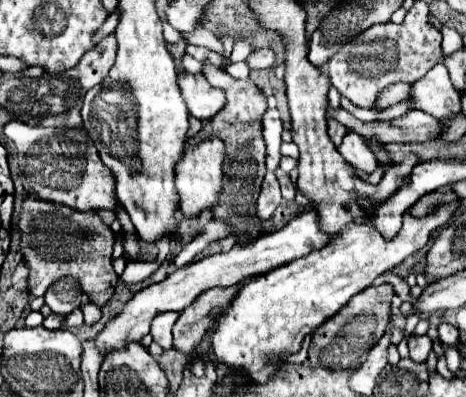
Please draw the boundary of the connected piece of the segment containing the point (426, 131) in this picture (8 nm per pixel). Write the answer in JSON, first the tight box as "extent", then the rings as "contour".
{"extent":[327,106,441,144],"contour":[[[327,106],[327,116],[335,118],[353,132],[359,132],[367,140],[389,144],[389,142],[427,142],[435,140],[441,134],[441,124],[421,110],[411,110],[389,122],[361,122],[345,108]]]}

